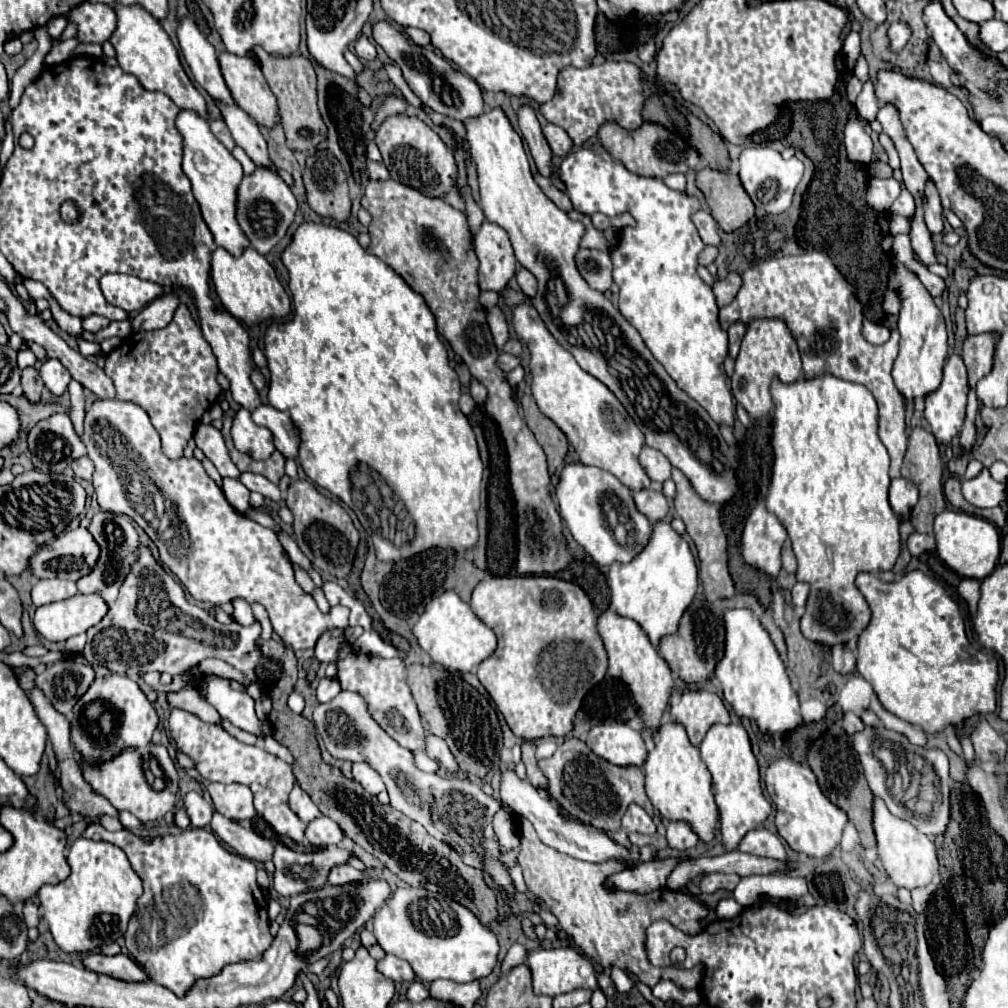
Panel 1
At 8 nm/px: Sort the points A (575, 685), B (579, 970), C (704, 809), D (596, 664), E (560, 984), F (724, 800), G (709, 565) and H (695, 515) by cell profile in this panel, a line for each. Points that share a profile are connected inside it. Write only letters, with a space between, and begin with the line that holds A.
A D
B E
C
F
G H

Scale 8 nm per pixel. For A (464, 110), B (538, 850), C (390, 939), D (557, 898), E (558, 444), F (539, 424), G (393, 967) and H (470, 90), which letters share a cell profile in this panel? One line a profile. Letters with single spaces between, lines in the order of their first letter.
A H
B D
C
E F
G

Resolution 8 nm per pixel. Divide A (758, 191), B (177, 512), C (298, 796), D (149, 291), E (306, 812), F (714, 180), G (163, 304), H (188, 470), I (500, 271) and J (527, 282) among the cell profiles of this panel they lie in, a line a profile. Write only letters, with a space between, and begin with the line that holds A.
A
B H
C E
D
F
G
I
J

